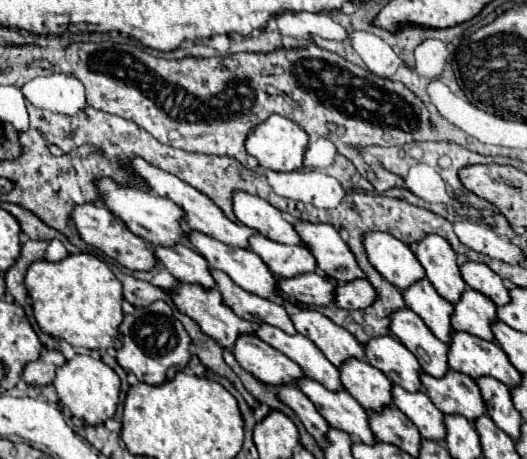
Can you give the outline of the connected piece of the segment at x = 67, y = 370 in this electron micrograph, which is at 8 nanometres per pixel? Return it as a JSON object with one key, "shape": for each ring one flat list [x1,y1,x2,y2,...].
{"shape":[[77,354,73,360,65,362,53,380,61,404,65,404,75,418,81,418,85,424,103,424,111,418,119,404,119,376,105,362,95,360,89,354]]}

